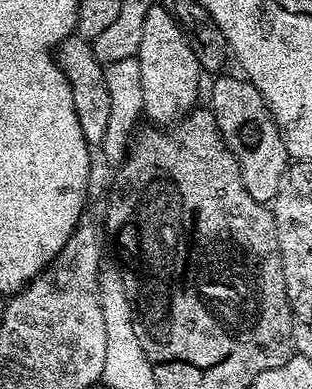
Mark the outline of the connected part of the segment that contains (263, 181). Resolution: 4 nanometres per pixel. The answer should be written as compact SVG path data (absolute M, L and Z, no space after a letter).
M246 77L239 78L219 78L211 86L211 103L209 109L214 114L221 136L225 144L233 152L237 164L241 168L241 180L245 180L245 188L249 191L249 196L253 200L270 204L275 201L277 192L283 183L283 177L287 174L289 165L289 155L283 143L283 134L279 131L279 126L267 106L266 100L257 92L257 88Z

